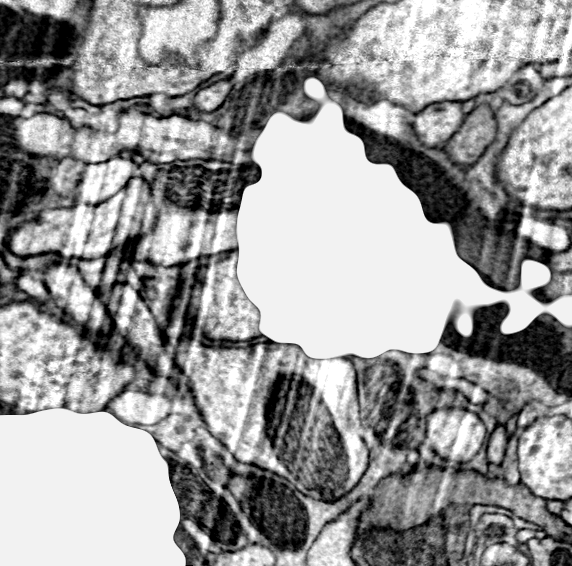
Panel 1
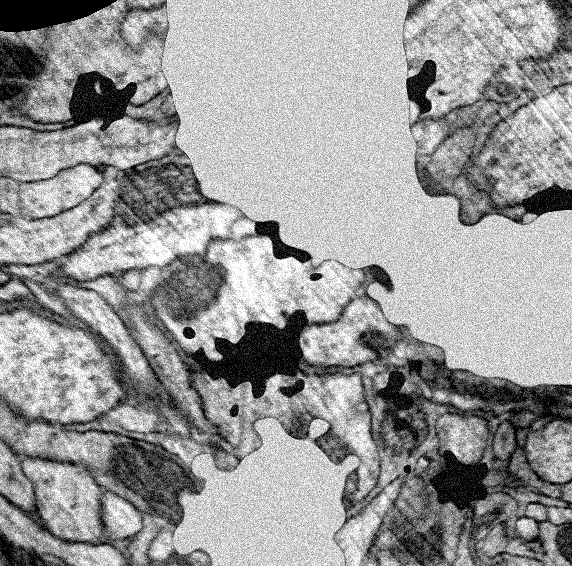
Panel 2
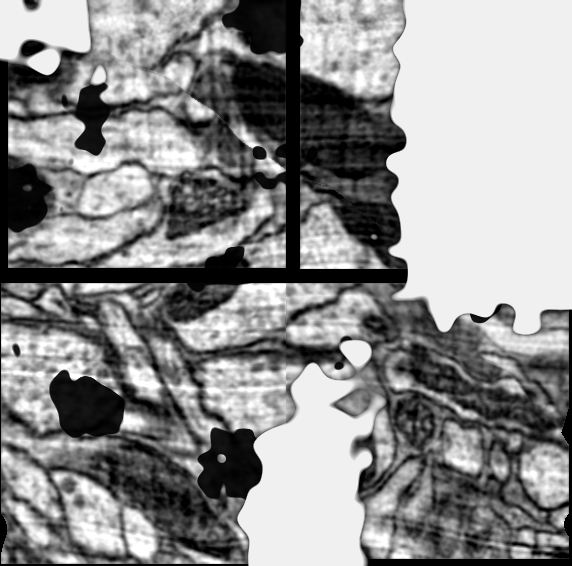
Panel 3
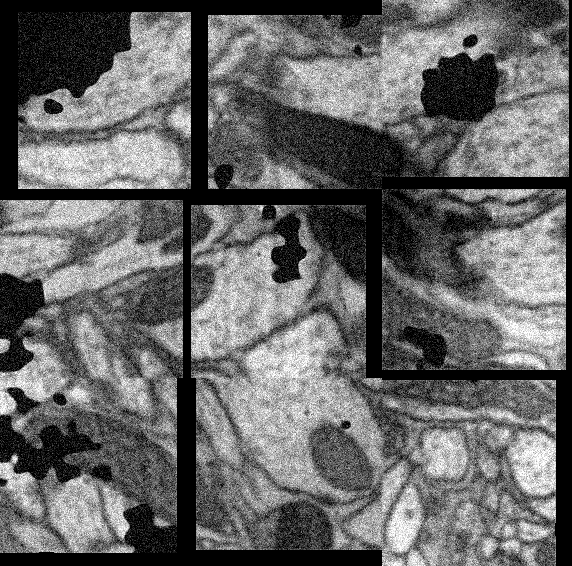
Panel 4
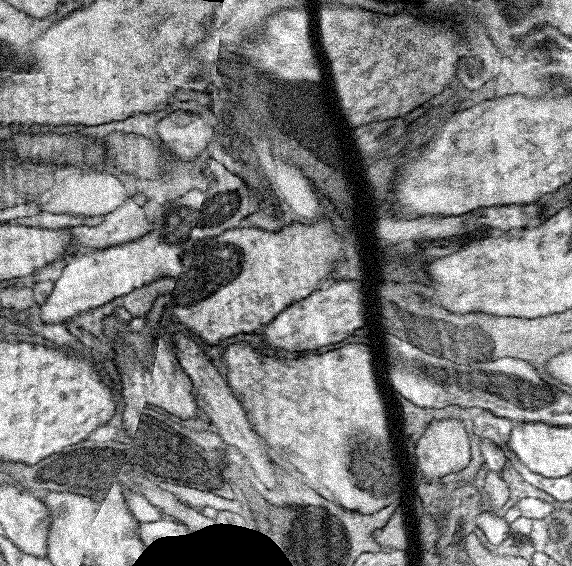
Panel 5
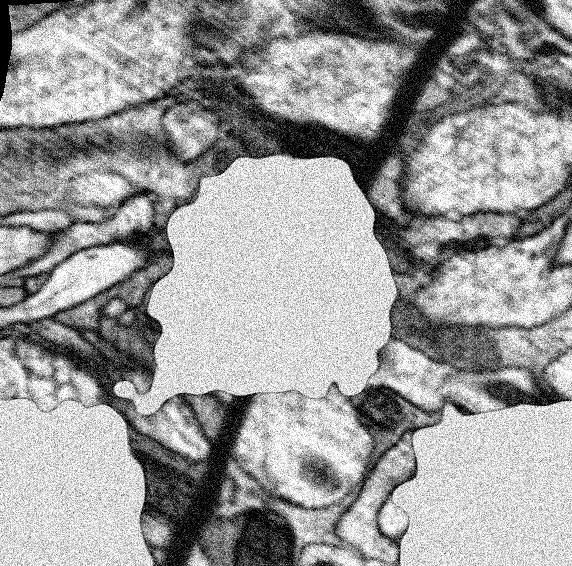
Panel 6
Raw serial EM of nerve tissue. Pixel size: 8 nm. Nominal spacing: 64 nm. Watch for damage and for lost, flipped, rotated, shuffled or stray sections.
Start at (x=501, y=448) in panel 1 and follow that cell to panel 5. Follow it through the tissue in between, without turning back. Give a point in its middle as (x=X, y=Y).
(x=494, y=458)

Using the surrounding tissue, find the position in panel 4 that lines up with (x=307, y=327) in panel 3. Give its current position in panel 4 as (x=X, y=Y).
(x=275, y=354)

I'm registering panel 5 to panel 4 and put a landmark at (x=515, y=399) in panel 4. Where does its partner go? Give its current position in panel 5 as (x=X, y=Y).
(x=514, y=392)

